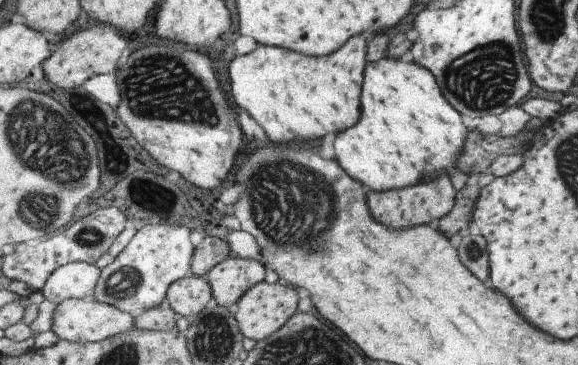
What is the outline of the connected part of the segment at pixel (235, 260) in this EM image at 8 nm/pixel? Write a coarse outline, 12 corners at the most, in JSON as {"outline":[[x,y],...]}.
{"outline":[[230,256],[207,278],[218,304],[234,309],[268,271]]}

